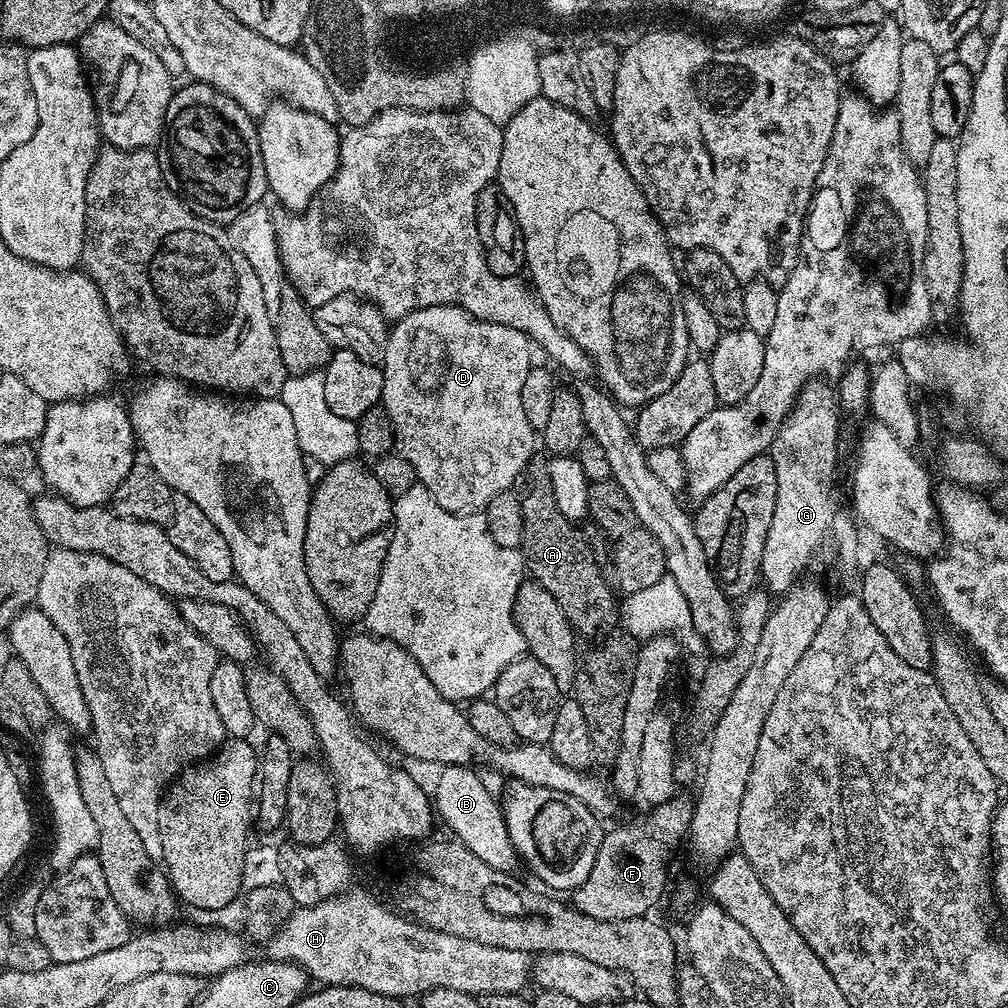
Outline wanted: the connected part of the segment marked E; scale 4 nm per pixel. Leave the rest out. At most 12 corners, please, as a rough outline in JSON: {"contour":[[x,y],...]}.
{"contour":[[229,739],[185,768],[160,814],[187,906],[245,887],[258,752]]}

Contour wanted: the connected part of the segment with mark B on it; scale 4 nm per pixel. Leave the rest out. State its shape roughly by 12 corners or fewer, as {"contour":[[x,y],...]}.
{"contour":[[466,764],[437,771],[435,811],[482,862],[518,857],[497,797]]}

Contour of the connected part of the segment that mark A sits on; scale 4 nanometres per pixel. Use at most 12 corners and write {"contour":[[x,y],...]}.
{"contour":[[548,460],[520,496],[527,575],[573,632],[607,637],[618,600],[558,510]]}

